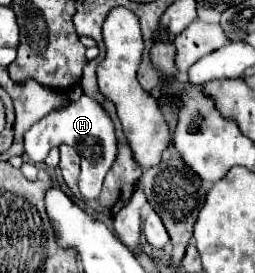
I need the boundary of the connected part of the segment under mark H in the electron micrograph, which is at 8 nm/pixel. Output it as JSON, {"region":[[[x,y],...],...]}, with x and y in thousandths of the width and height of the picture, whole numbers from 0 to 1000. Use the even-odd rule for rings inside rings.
{"region":[[[325,348],[310,370],[278,370],[255,399],[208,407],[200,421],[176,421],[169,436],[153,436],[90,495],[90,524],[98,524],[106,582],[137,604],[176,590],[200,538],[224,538],[239,524],[310,538],[310,568],[318,568],[318,678],[310,678],[310,692],[333,729],[373,729],[388,714],[404,648],[420,641],[420,626],[435,619],[435,604],[459,575],[459,502],[451,502],[443,443],[420,421],[420,407],[396,392],[396,377],[341,348]]]}

